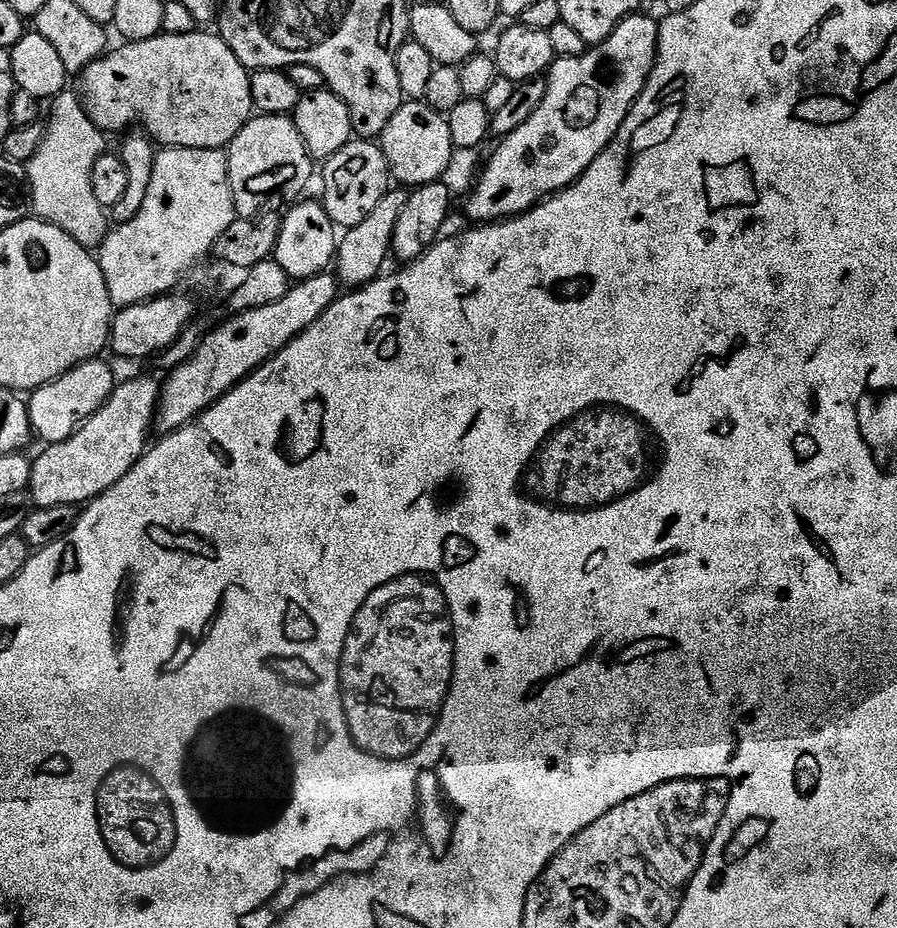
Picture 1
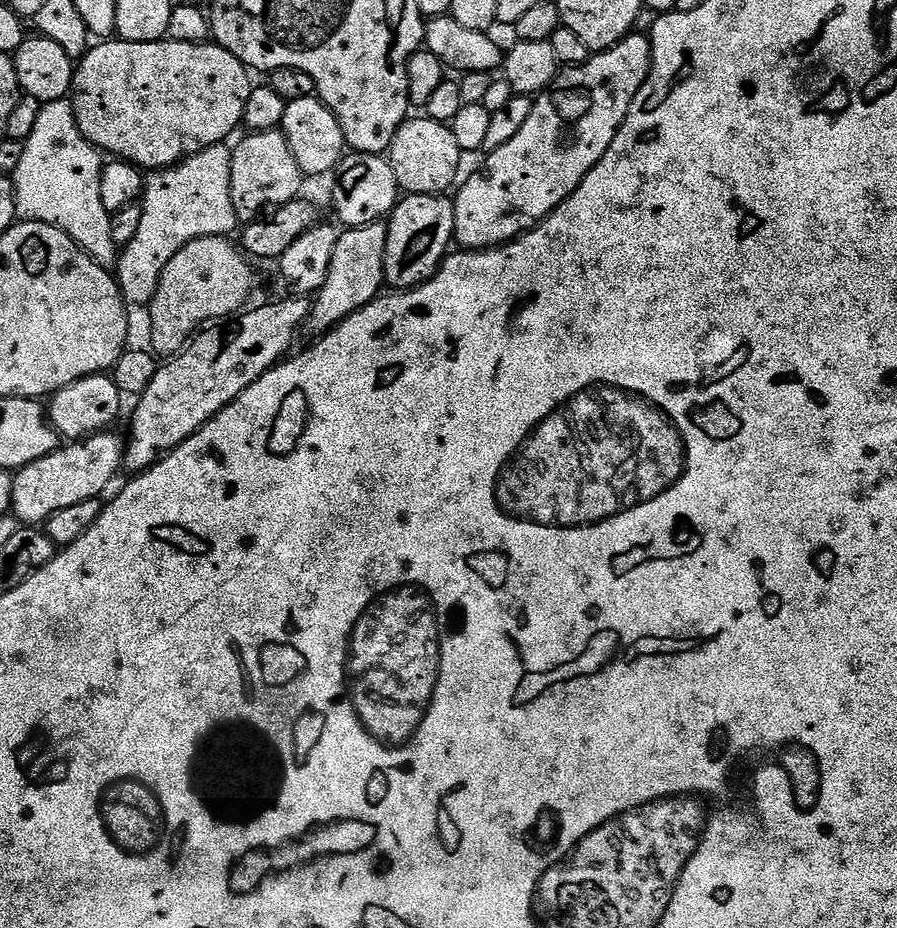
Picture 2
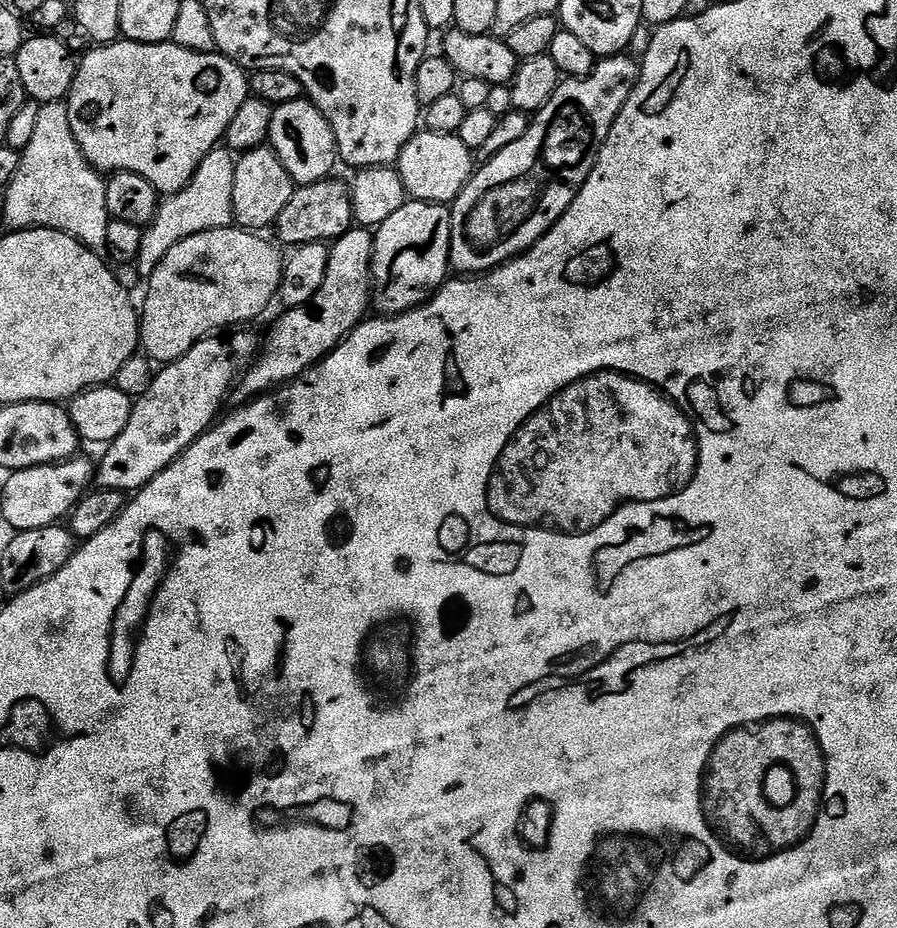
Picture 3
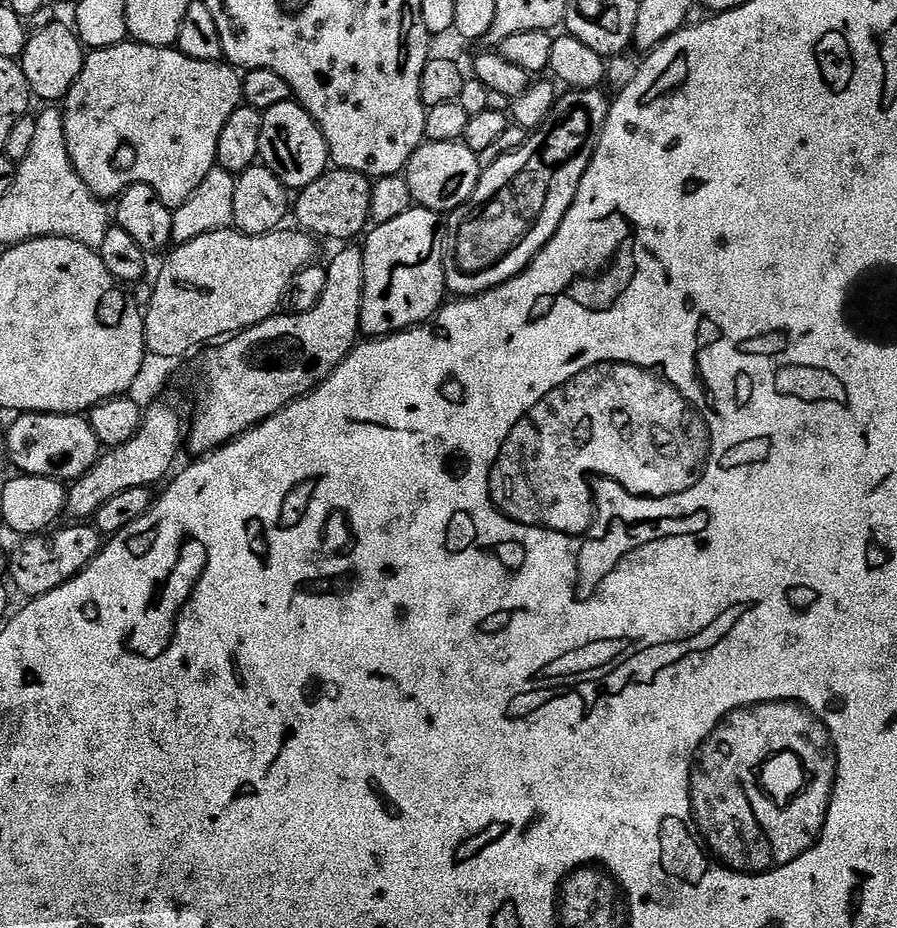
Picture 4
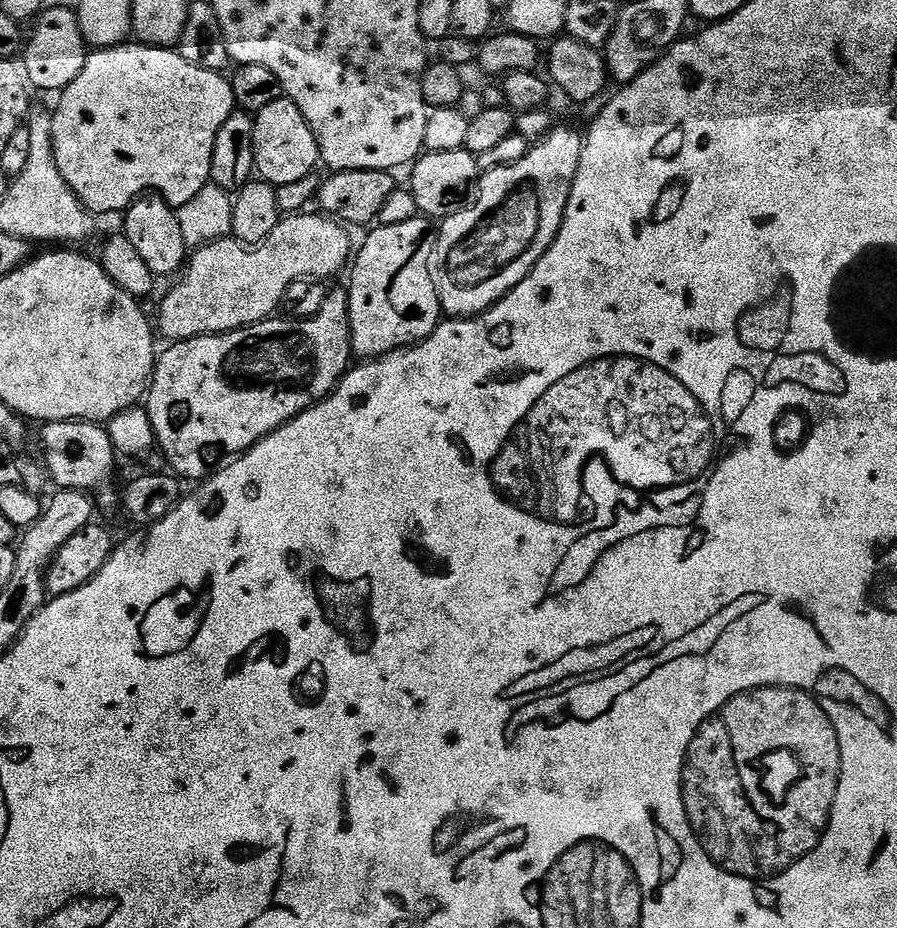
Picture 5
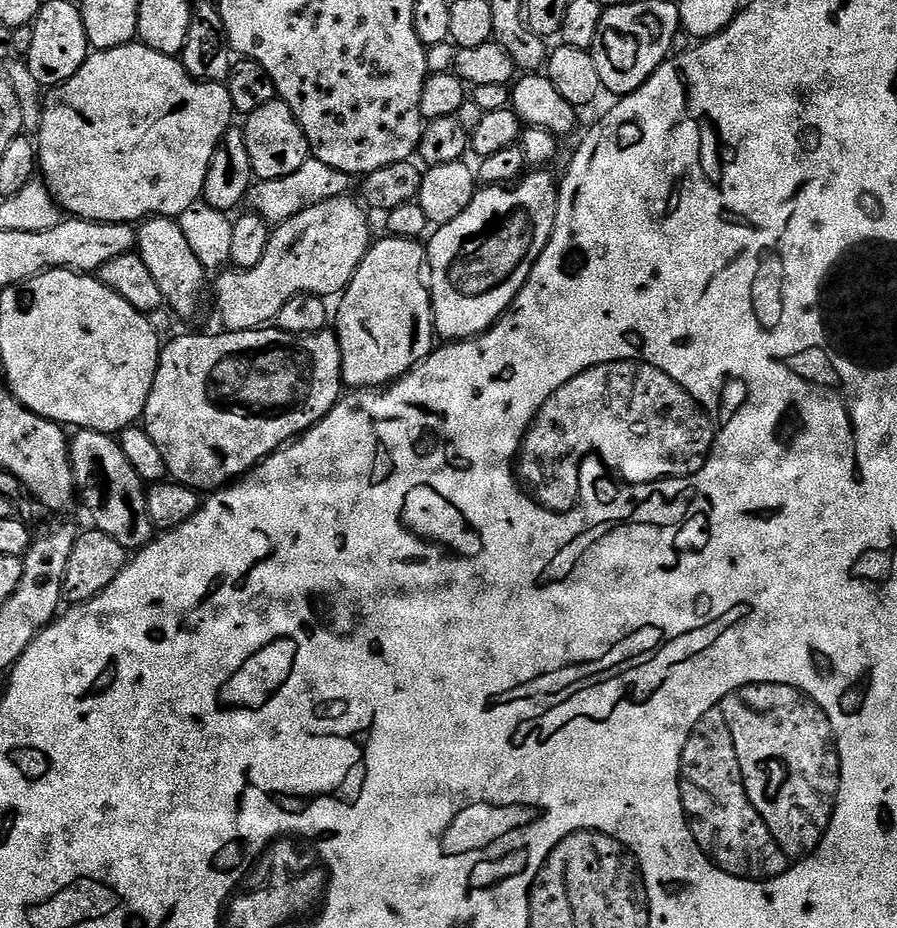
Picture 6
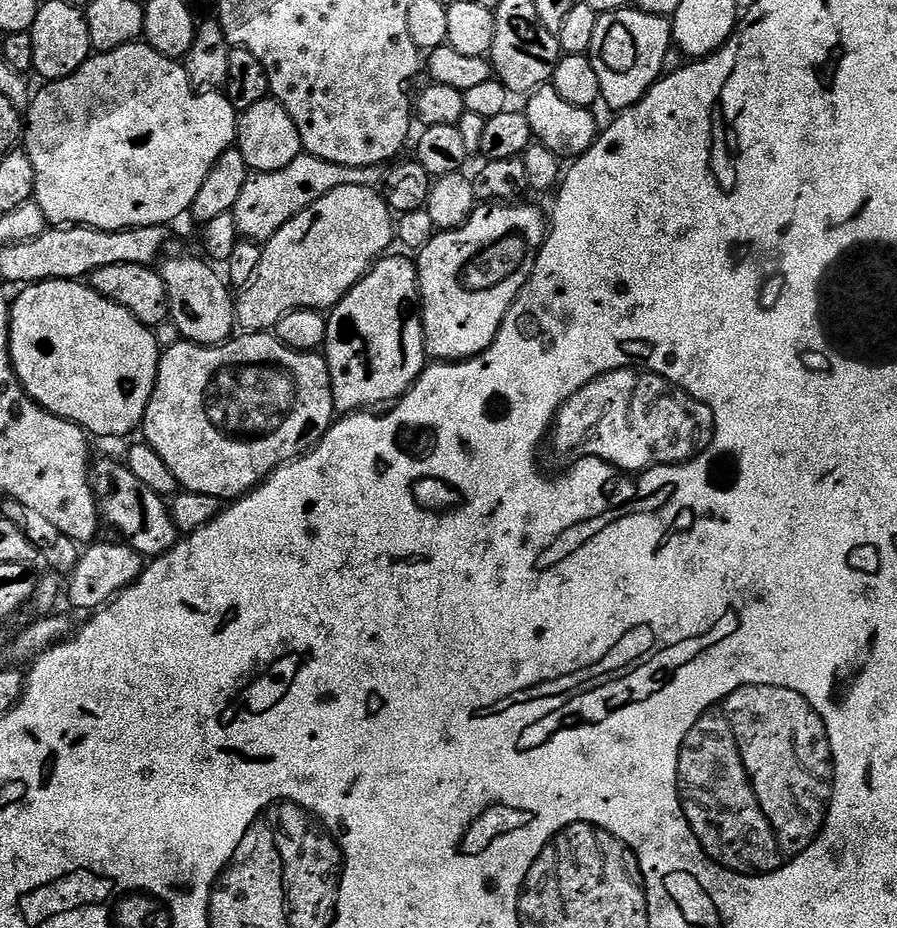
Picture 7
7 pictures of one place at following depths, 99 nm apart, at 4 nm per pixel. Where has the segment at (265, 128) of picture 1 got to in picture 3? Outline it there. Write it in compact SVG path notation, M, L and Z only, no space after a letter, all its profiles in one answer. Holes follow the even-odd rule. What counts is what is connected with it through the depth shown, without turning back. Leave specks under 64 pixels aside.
M271 147L255 148L243 153L237 159L234 170L232 214L235 223L257 234L263 233L263 228L271 229L296 189L297 185L292 183L290 174L286 174L286 166L282 166L278 154Z

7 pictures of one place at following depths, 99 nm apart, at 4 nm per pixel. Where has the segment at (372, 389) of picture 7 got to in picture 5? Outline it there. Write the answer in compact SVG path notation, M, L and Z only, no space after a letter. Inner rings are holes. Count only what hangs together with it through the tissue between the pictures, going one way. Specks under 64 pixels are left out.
M428 218L402 222L398 226L380 224L371 229L373 232L361 248L359 245L351 265L352 277L346 281L353 357L367 362L411 348L430 338L442 322L434 279L438 236L432 224Z

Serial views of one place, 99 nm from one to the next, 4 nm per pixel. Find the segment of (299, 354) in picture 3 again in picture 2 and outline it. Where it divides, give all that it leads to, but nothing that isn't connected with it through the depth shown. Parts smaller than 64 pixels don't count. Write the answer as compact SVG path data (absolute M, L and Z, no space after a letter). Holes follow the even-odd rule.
M384 222L344 228L341 231L338 246L334 246L330 274L326 274L326 282L312 300L312 308L308 312L307 331L316 332L315 334L328 332L346 318L350 318L350 314L362 310L362 306L366 306L381 295L386 284L384 259L387 237L388 225Z

